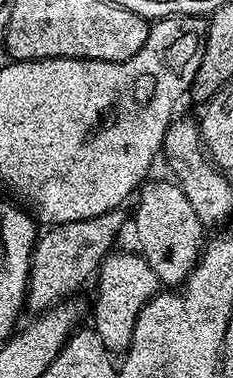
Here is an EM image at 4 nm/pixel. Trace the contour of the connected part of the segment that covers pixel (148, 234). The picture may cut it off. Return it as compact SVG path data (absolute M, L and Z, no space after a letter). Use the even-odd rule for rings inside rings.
M170 179L153 180L144 183L137 193L139 205L135 208L135 216L133 212L135 236L139 239L141 254L149 266L153 266L160 285L178 286L187 279L203 254L205 226L197 218L197 210L193 210L189 198L185 198L178 183Z

